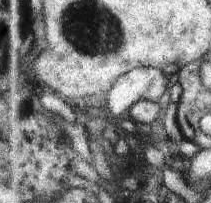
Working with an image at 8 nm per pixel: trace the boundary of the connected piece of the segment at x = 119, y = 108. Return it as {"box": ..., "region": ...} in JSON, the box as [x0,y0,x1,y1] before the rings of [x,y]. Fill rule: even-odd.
{"box":[103,67,169,117],"region":[[[140,67],[115,82],[115,87],[103,98],[115,117],[125,116],[143,100],[160,101],[169,90],[167,75],[158,67]]]}

